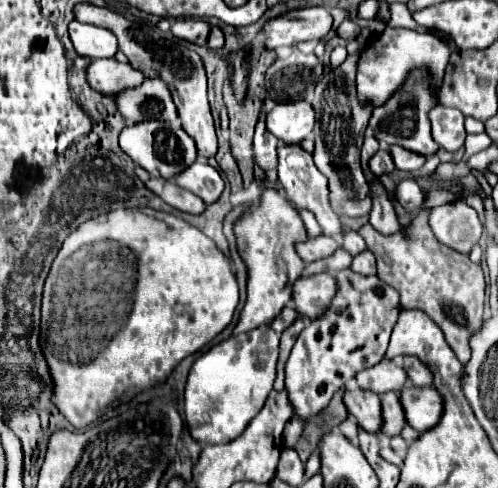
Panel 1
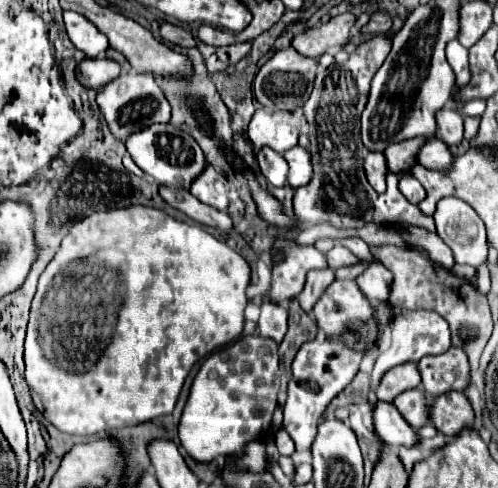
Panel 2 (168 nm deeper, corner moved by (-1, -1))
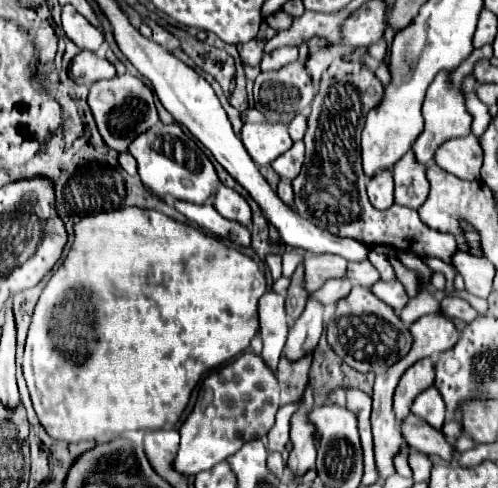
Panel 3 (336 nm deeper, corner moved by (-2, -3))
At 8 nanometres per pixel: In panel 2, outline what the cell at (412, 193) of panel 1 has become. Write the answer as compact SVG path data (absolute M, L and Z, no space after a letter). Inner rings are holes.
M403 175L399 179L399 189L407 197L407 201L411 201L413 205L417 205L419 201L423 201L423 197L425 197L423 185L413 175Z

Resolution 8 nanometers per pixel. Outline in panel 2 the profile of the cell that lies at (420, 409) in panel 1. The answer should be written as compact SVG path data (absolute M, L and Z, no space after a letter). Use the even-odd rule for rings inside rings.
M449 391L429 403L429 421L447 439L453 439L463 427L473 425L473 409L461 391Z

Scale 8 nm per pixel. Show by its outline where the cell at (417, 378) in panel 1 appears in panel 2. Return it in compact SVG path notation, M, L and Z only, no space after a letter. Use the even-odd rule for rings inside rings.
M451 347L443 355L423 357L417 363L417 367L421 373L421 383L425 387L425 393L429 393L431 397L443 395L451 389L461 391L469 383L467 355L457 347Z

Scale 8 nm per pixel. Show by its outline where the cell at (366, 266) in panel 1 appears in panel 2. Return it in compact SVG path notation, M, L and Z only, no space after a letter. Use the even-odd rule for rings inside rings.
M379 261L369 263L369 267L355 281L357 281L357 287L369 299L387 301L387 289L391 285L391 273L383 267L383 263L379 263Z

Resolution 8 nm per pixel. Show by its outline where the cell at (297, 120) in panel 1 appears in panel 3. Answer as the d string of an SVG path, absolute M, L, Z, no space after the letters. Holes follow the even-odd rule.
M282 123L244 125L240 133L240 141L244 143L246 151L250 153L256 165L268 165L278 155L288 151L288 147L292 147L288 129Z

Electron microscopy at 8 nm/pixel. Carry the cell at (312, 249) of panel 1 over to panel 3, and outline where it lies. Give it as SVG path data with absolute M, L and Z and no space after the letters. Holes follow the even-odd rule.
M370 261L368 263L350 263L348 265L348 279L356 285L370 289L380 279L380 273L374 269L374 265Z

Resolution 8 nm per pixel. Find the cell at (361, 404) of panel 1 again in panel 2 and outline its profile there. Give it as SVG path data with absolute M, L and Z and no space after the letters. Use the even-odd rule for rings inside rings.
M369 401L371 405L371 421L377 437L389 447L413 447L417 443L415 429L399 415L393 403L385 401Z

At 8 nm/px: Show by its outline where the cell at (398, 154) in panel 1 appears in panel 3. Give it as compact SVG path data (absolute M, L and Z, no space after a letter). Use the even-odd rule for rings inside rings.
M466 135L444 143L436 151L436 165L460 179L480 179L482 167L482 147L476 135Z

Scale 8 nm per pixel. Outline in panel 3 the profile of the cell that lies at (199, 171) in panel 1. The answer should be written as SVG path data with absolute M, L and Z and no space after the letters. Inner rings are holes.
M220 185L220 191L216 191L216 199L212 199L212 203L214 203L216 211L220 215L224 215L226 219L238 221L246 227L252 225L252 209L246 203L246 199L240 193L236 193L234 189Z

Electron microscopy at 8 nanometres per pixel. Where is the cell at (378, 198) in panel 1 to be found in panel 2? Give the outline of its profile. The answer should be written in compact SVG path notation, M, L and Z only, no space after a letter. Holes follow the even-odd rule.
M369 151L365 157L365 173L369 179L369 185L377 193L385 193L385 175L387 175L387 165L385 157L379 151Z

